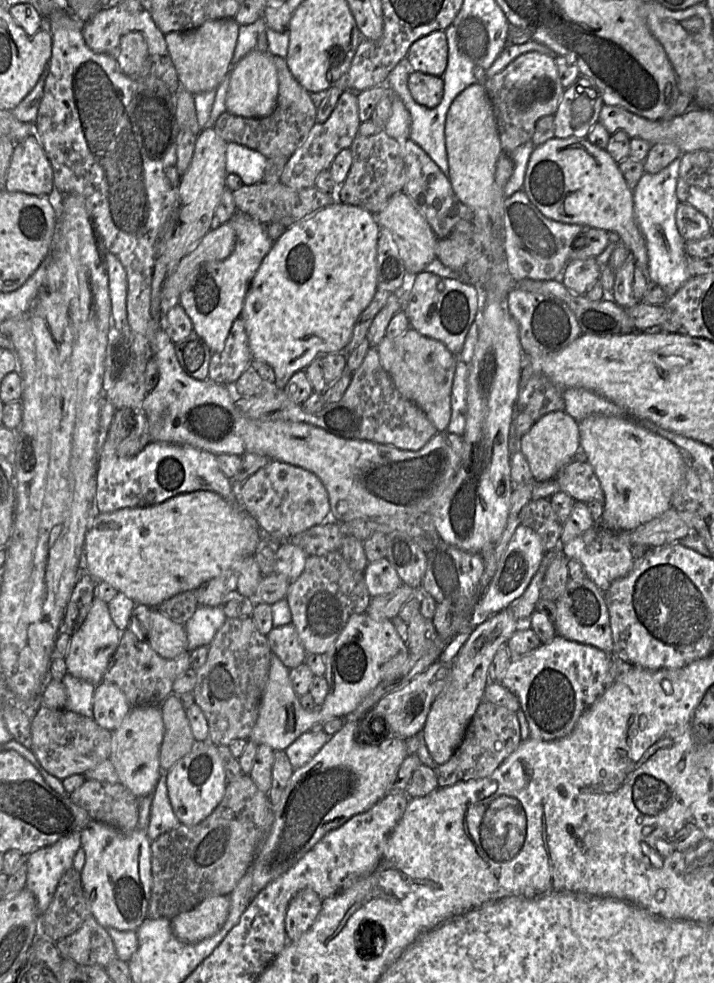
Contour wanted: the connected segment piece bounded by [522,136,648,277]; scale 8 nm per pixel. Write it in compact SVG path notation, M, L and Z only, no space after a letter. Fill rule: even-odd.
M553 137L534 147L522 190L550 220L616 232L630 250L636 266L648 277L647 247L635 218L633 191L627 186L618 163L605 149L593 145L587 138Z

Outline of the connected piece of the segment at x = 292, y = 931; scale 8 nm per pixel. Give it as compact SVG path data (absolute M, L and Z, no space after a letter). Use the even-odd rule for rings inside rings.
M312 889L299 891L290 901L284 919L289 942L298 940L315 922L323 899Z

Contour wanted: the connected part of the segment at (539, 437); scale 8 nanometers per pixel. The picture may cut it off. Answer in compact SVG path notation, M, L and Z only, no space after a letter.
M552 412L538 420L518 440L518 449L526 457L535 482L555 479L559 472L580 456L580 433L577 421L565 412Z

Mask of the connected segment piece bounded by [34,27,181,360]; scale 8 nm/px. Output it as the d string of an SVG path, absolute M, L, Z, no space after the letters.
M83 28L57 29L49 31L53 39L52 56L49 62L49 74L46 80L44 95L35 122L34 133L51 163L54 186L66 197L70 194L83 196L86 210L91 218L94 230L105 250L116 255L127 273L127 321L131 330L130 354L151 359L151 340L153 335L163 328L163 312L161 310L161 287L167 277L166 265L160 264L156 253L156 240L164 224L166 224L178 199L181 176L177 171L177 137L176 121L177 93L171 92L162 81L155 78L132 78L119 67L117 59L103 53L92 51L85 43Z

